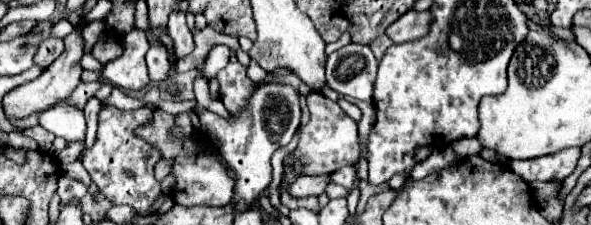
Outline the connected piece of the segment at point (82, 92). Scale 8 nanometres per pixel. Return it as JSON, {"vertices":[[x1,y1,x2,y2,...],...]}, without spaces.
{"vertices":[[96,80,96,82,88,82,88,84,86,84,86,82,80,82,78,88,76,88,66,100,62,100,60,104,68,104,68,106,74,106,74,108,82,110,84,104,88,102,88,98,94,96,94,94,100,90,100,86,102,86,100,80]]}

